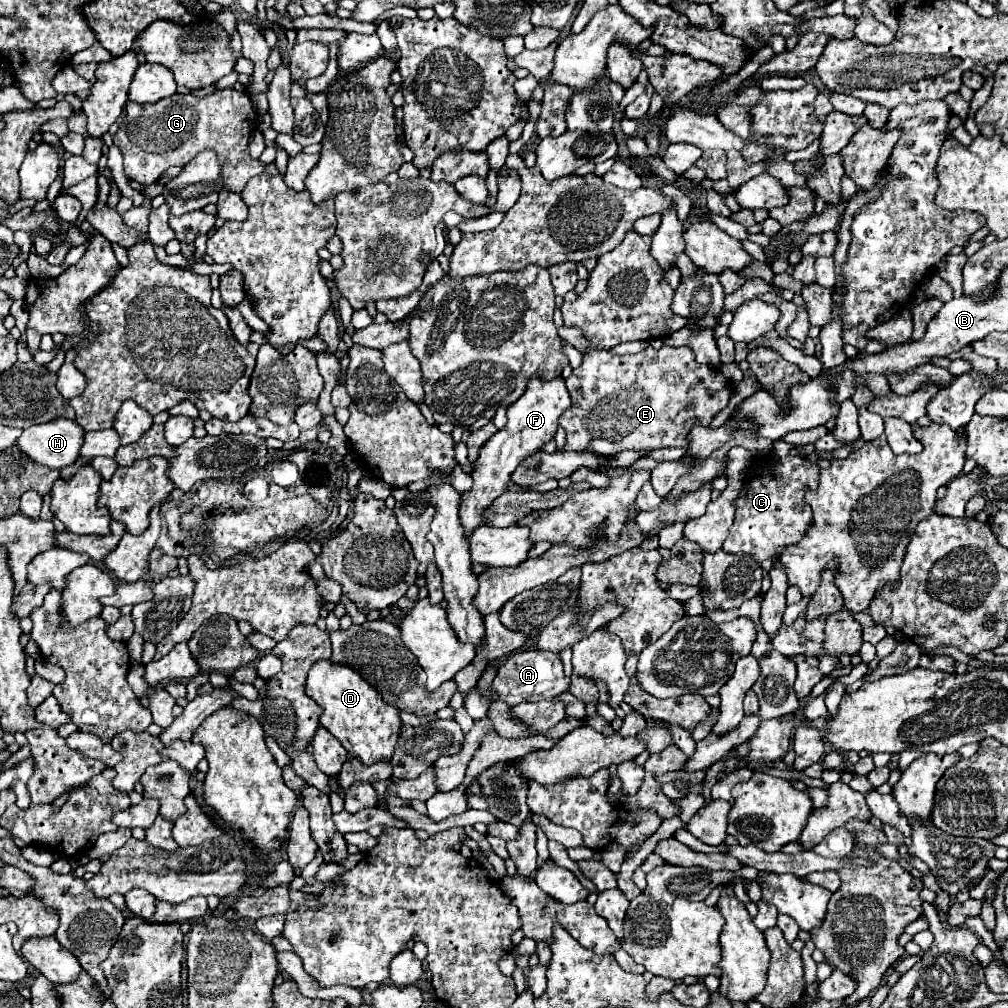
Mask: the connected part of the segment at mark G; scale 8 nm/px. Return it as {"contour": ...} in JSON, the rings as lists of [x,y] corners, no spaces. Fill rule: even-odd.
{"contour":[[[236,89],[214,91],[202,99],[194,95],[174,95],[152,105],[128,103],[126,117],[122,119],[120,129],[114,135],[114,143],[124,155],[126,177],[142,185],[158,181],[158,177],[168,167],[184,167],[200,151],[214,149],[222,165],[224,187],[240,193],[244,185],[264,169],[264,165],[252,159],[248,153],[254,117],[256,111],[252,107],[250,95]]]}

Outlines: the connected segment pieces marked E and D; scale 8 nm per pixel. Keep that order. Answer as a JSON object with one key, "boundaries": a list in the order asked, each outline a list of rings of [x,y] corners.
{"boundaries":[[[[646,347],[636,355],[612,355],[610,351],[590,351],[580,367],[566,379],[572,407],[560,417],[566,429],[566,445],[562,451],[590,451],[596,455],[618,455],[628,449],[660,449],[686,447],[694,425],[710,425],[710,421],[728,405],[732,385],[720,369],[700,365],[688,347]]],[[[320,659],[308,671],[306,695],[322,707],[320,725],[326,727],[344,745],[344,749],[358,757],[364,765],[392,757],[402,723],[398,709],[386,705],[380,693],[372,685],[368,685],[356,671],[330,659]]]]}

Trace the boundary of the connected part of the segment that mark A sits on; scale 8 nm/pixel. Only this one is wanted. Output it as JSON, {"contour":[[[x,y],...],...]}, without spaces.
{"contour":[[[524,649],[510,653],[498,668],[498,675],[494,677],[494,693],[506,701],[508,705],[518,705],[522,701],[542,701],[562,695],[570,689],[570,679],[564,675],[562,661],[556,653],[540,651],[540,649]]]}

